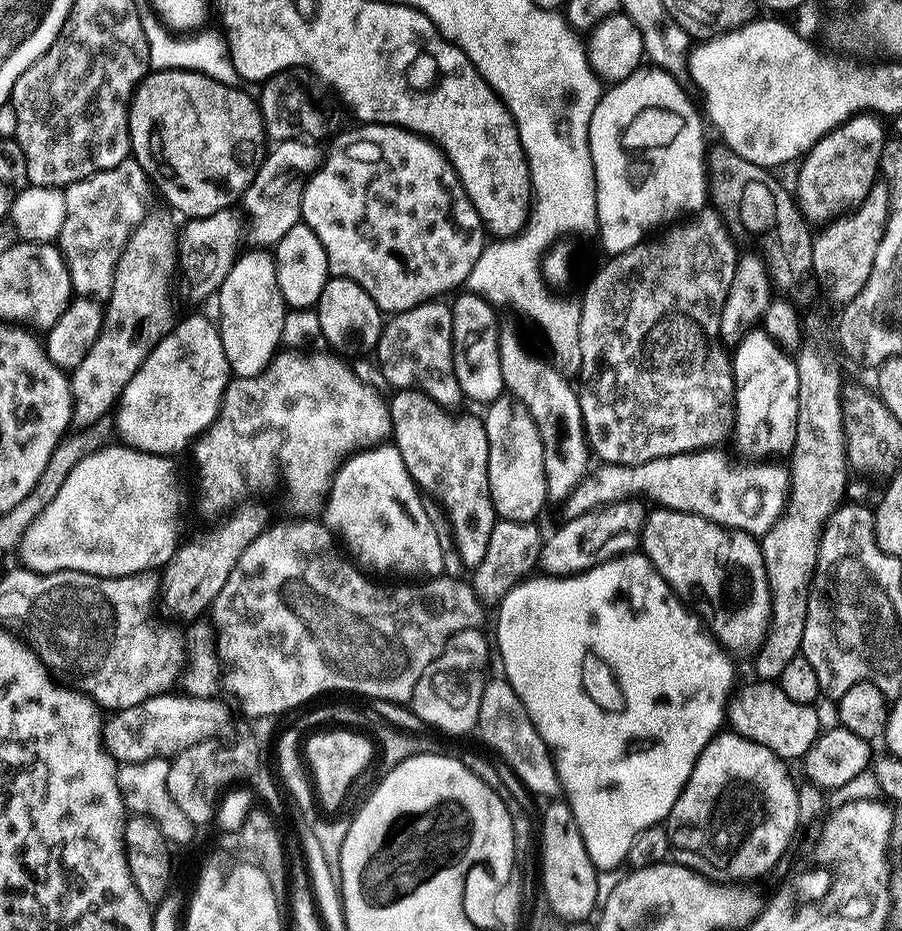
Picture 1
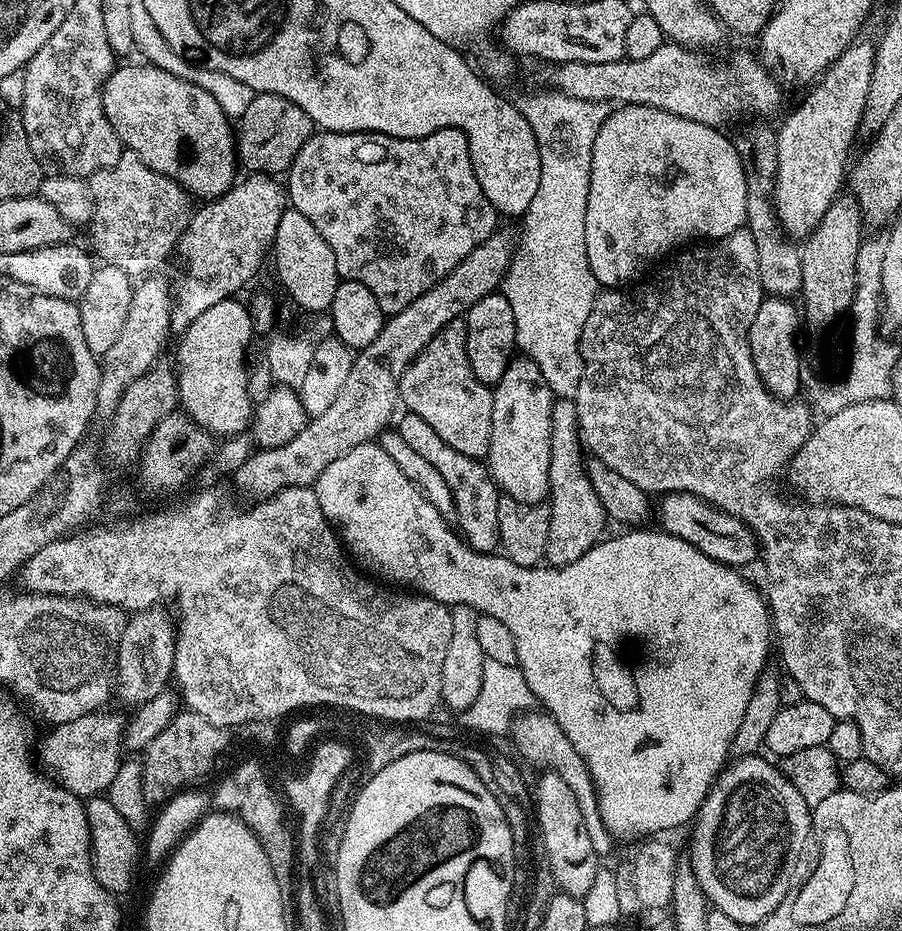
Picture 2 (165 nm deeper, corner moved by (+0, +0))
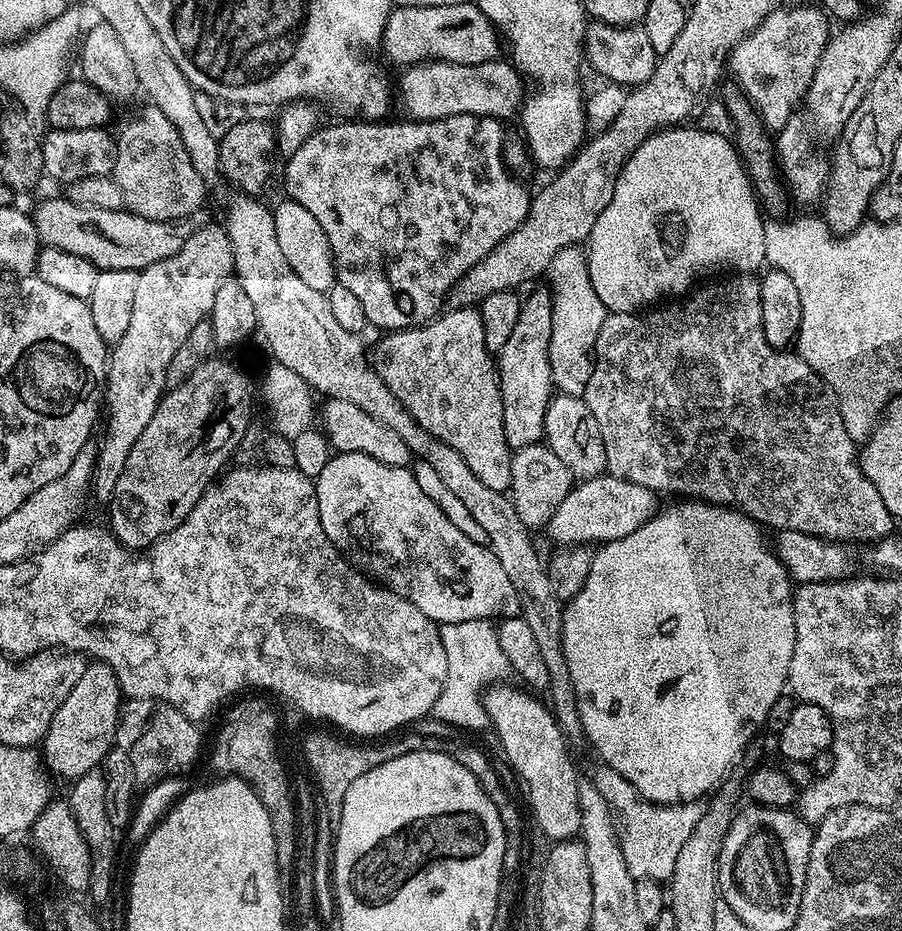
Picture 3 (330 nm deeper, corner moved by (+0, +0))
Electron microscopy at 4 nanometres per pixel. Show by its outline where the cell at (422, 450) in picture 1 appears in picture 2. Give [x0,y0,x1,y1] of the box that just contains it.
[398,411,501,553]

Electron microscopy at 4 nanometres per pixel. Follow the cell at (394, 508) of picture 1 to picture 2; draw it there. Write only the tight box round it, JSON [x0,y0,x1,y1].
[314,442,774,838]

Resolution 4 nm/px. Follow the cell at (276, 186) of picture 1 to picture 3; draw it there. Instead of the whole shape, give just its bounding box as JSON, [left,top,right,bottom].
[94,228,232,502]

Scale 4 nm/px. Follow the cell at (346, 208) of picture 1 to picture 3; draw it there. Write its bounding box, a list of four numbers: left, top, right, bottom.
[284,116,532,330]

